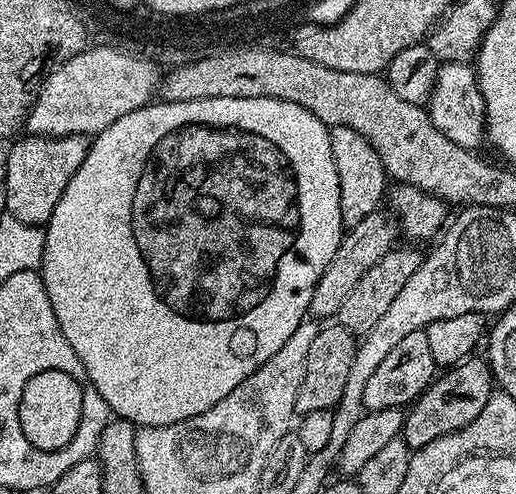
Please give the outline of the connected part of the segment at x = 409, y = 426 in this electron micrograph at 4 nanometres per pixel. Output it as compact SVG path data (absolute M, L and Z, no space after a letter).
M474 355L458 365L446 368L421 392L417 400L408 406L401 437L410 450L427 447L427 443L435 443L435 439L467 427L467 423L474 421L479 411L487 407L487 399L491 399L495 392L495 382L488 360L481 358L480 361L479 357Z

